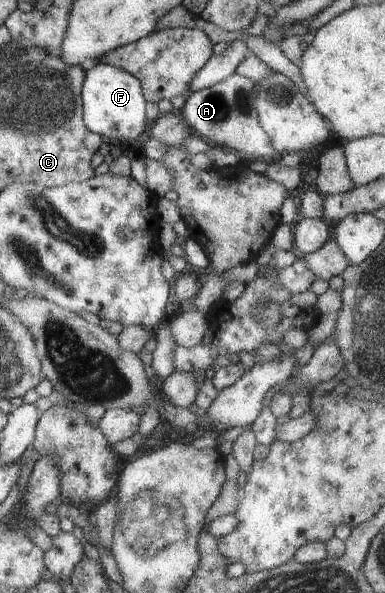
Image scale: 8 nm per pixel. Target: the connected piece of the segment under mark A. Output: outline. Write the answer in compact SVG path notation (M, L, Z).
M234 73L226 80L213 84L211 87L191 93L185 100L183 107L176 112L182 114L183 121L198 137L202 138L210 146L236 151L242 158L245 157L251 160L262 159L269 163L275 162L279 158L277 150L273 147L273 142L264 132L257 119L257 112L254 105L254 93L256 89L256 82L248 76L243 77Z

